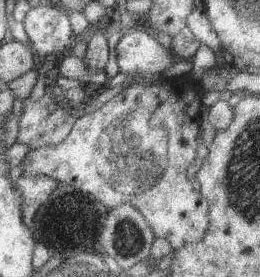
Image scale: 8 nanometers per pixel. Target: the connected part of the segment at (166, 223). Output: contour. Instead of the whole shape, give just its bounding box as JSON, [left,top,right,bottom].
[23,75,209,251]

